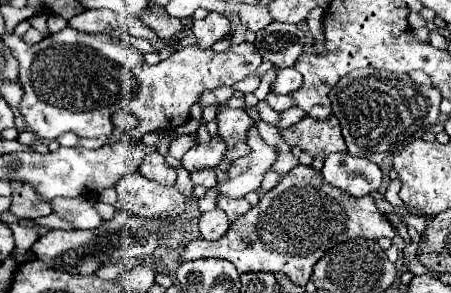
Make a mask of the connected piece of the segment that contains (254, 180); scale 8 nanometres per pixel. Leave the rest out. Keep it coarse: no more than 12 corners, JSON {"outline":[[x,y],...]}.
{"outline":[[248,130],[252,152],[232,162],[214,186],[228,198],[260,188],[278,154]]}

